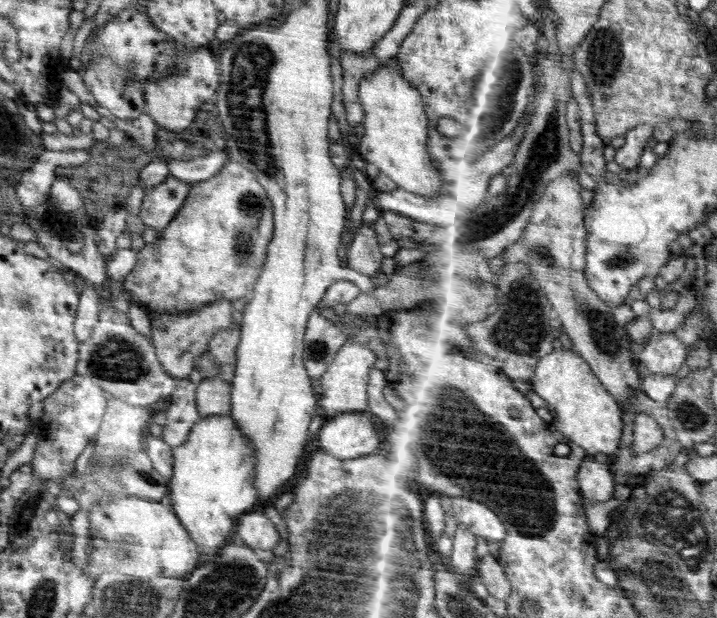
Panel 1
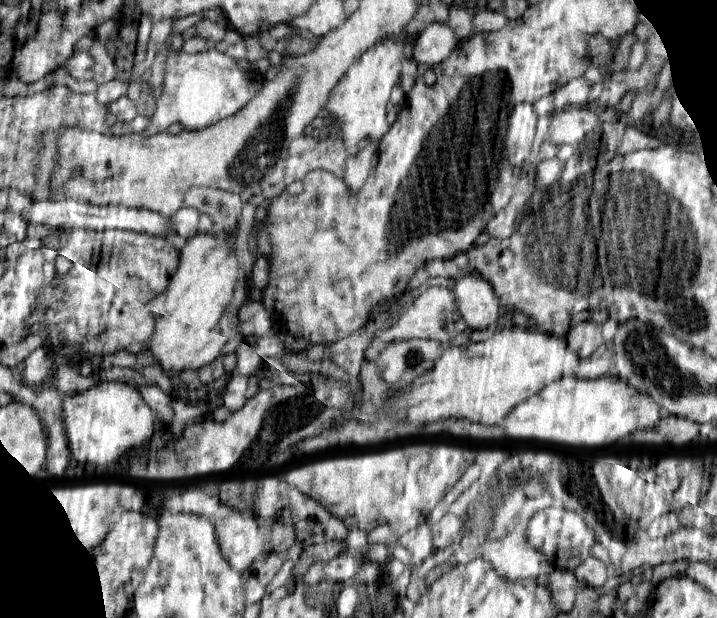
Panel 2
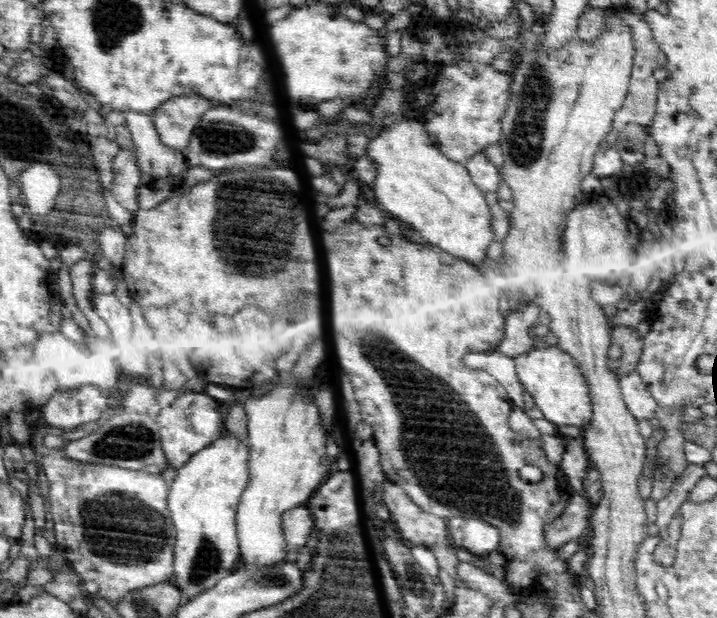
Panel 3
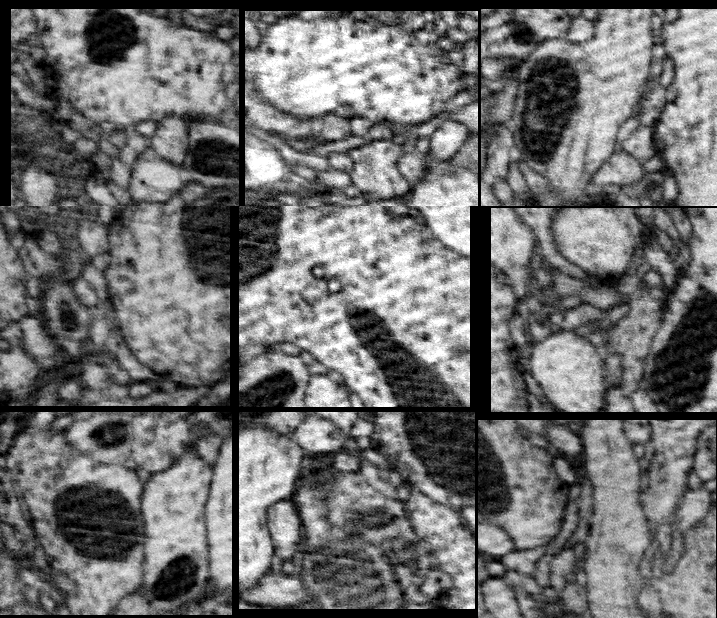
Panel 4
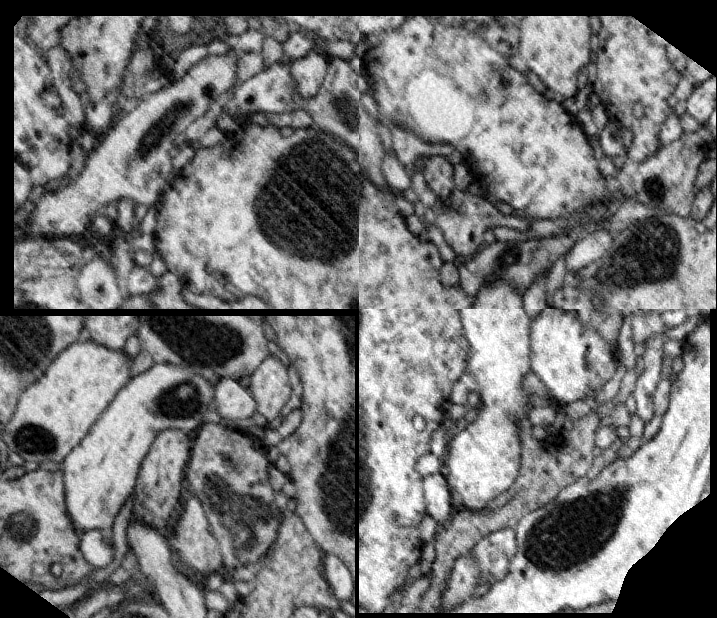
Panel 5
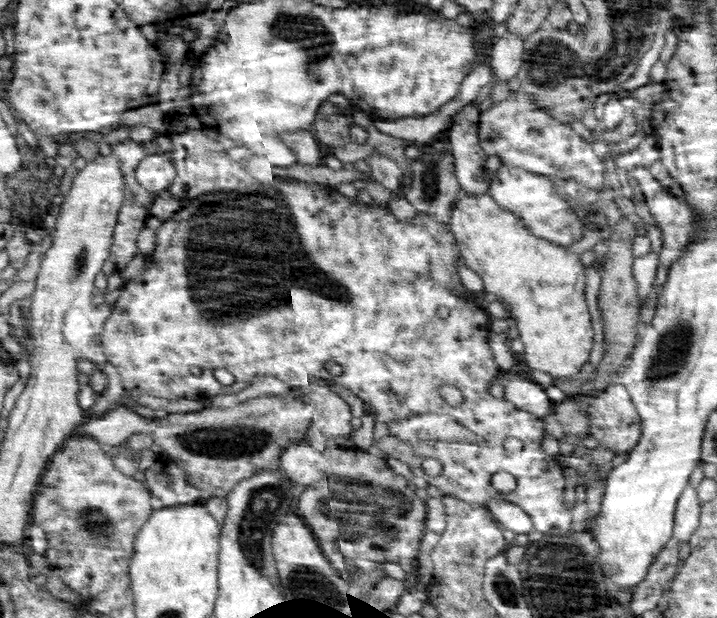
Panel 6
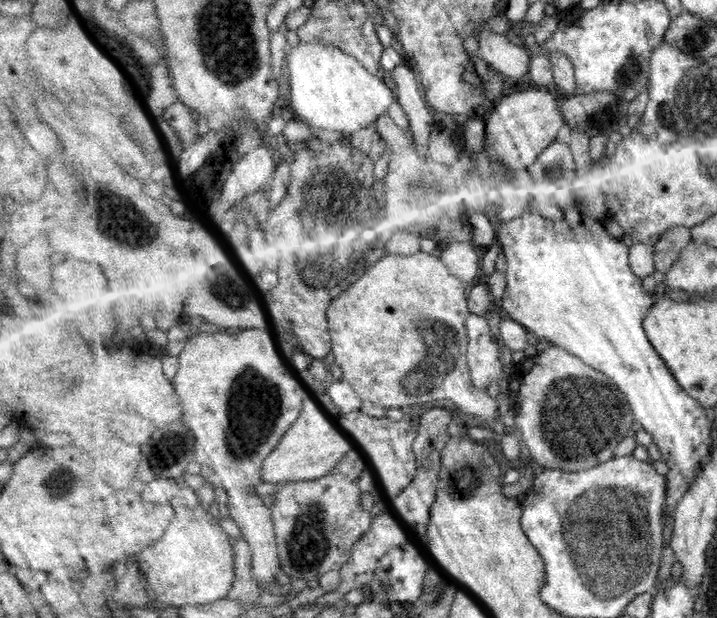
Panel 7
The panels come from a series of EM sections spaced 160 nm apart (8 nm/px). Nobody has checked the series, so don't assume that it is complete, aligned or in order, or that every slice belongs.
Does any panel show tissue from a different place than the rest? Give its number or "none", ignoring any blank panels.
7

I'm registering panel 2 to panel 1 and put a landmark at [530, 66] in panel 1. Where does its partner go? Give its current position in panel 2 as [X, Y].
[73, 227]

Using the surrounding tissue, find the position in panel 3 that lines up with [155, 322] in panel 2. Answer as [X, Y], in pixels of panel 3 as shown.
[409, 111]

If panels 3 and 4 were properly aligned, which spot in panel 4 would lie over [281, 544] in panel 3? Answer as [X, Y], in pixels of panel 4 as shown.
[262, 538]

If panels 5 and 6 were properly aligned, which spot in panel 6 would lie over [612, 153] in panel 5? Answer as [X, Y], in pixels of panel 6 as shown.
[457, 9]

